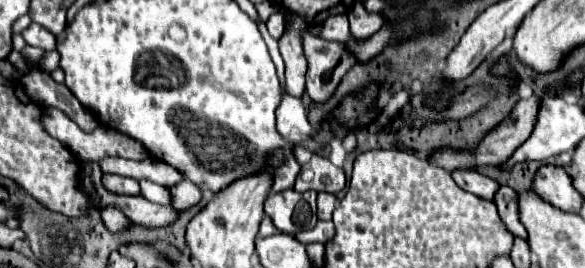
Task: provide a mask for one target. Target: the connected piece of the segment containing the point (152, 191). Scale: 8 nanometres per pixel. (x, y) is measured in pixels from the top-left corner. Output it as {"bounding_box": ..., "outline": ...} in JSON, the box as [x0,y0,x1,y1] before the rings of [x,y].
{"bounding_box":[141,180,173,206],"outline":[[[141,180],[141,194],[143,194],[147,200],[155,202],[155,204],[173,206],[173,194],[171,194],[171,190],[167,190],[167,188],[163,188],[163,186],[157,186],[157,184],[149,182],[149,180]]]}

